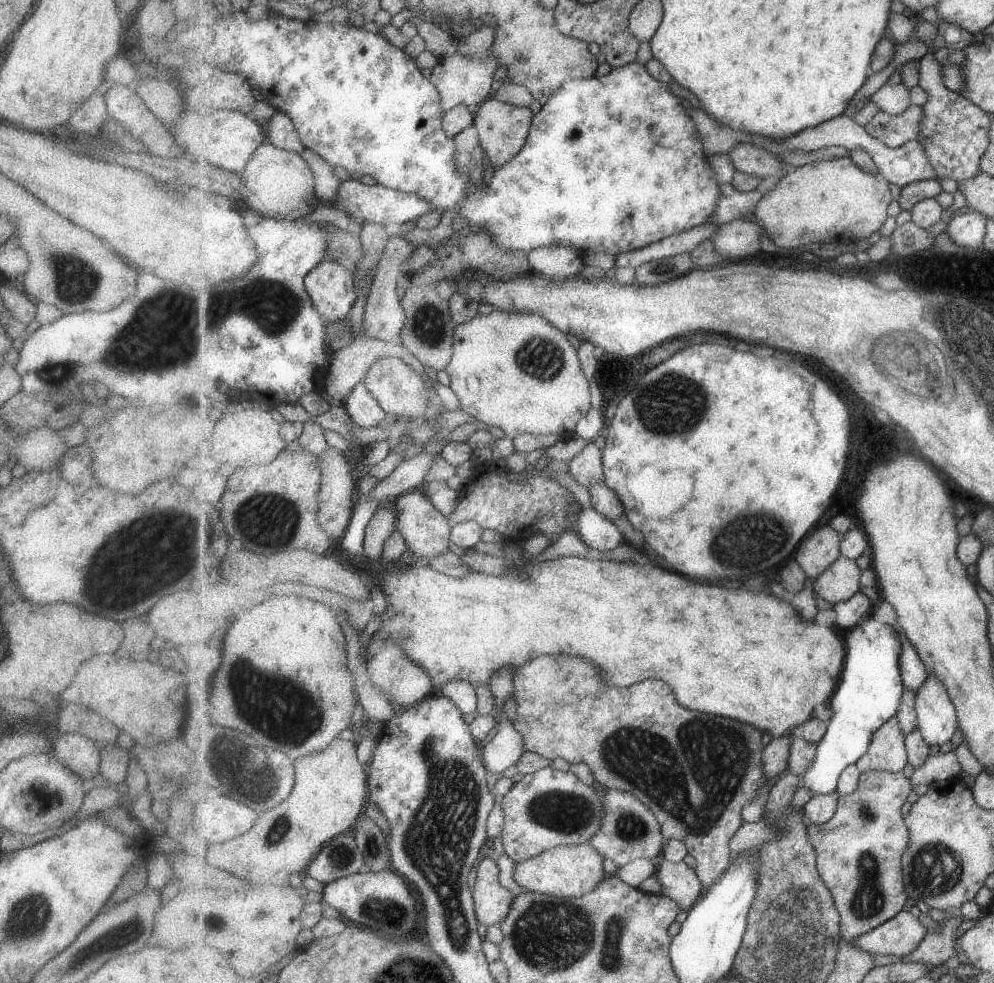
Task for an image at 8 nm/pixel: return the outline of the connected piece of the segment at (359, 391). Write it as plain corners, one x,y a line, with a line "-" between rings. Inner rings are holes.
359,382
351,390
347,404
344,405
352,423
357,427
369,429
374,426
384,425
387,412
383,410
375,396
371,395
365,382

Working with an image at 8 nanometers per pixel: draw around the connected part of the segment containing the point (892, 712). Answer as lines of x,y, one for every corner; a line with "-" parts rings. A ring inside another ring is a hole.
872,616
846,632
848,656
837,692
828,706
832,711
829,727
818,743
813,764
799,776
799,786
809,788
813,796
838,791
843,770
865,756
875,732
897,716
905,692
901,673
901,635
893,626
881,624

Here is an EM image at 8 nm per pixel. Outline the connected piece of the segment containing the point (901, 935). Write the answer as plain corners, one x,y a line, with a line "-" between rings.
902,911
882,926
859,936
855,946
871,955
905,957
919,948
929,931
911,912

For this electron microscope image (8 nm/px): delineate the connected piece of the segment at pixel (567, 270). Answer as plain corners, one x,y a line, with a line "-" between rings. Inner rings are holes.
543,246
528,255
529,273
543,278
563,280
578,275
584,267
583,256
565,246

